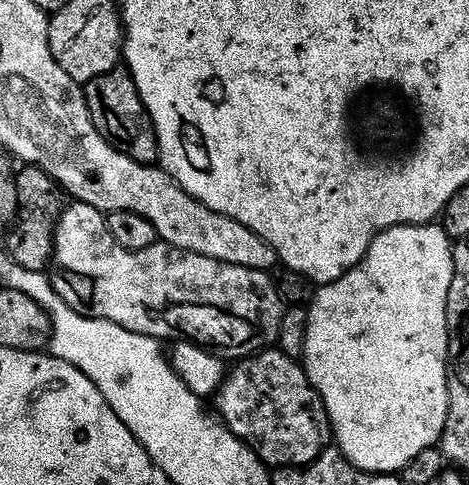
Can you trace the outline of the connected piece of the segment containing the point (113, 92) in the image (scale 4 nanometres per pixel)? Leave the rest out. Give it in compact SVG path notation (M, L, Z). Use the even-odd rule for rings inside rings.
M118 67L95 75L95 79L84 82L87 111L93 120L93 126L121 153L131 159L153 163L158 160L157 136L151 115L135 87L135 79L128 69Z

